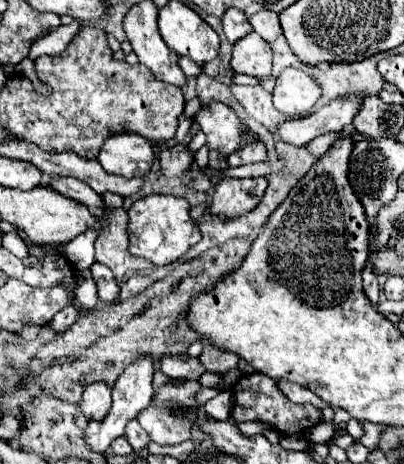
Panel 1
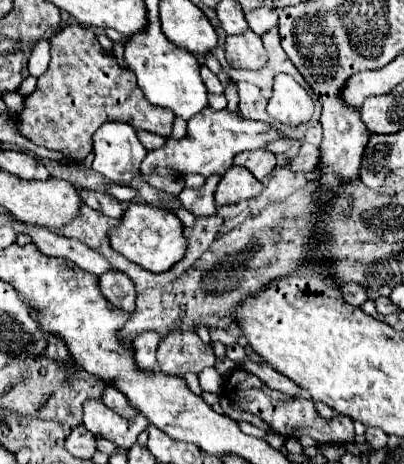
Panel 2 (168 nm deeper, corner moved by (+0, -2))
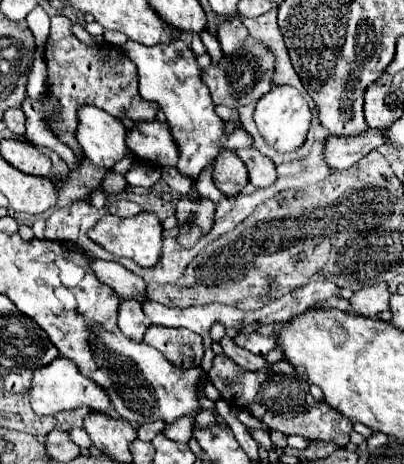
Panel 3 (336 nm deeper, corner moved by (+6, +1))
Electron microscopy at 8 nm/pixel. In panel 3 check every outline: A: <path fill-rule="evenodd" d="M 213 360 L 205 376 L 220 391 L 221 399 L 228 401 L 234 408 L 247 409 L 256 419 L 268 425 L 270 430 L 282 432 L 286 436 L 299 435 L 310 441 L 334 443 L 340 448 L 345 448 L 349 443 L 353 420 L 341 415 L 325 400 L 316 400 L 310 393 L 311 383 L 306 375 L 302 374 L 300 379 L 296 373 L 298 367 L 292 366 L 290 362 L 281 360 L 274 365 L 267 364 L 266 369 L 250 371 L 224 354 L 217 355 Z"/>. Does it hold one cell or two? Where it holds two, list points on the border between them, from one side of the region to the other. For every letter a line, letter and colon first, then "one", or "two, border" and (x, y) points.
A: one

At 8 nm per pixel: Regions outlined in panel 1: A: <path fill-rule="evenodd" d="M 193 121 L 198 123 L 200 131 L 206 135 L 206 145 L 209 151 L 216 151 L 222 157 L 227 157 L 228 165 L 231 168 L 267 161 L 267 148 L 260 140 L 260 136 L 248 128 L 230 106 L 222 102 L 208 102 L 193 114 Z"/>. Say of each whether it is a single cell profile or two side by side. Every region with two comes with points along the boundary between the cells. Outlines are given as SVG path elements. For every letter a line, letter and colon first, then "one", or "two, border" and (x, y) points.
A: two, border (260, 141), (250, 142), (227, 157)

